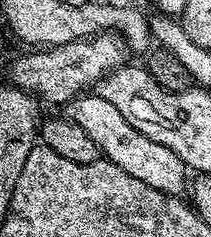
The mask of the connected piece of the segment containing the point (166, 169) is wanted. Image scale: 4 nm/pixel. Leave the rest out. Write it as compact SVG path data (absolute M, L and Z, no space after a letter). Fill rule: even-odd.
M87 92L66 103L65 114L71 121L85 128L85 133L95 141L106 161L117 164L117 168L141 180L141 184L172 196L182 195L188 189L189 167L181 160L181 156L165 148L165 144L157 144L157 140L149 140L149 136L137 132L137 128L133 128L133 124L129 124L129 120L125 120L125 116L121 116L113 104L109 104L109 100L101 100L99 94Z

